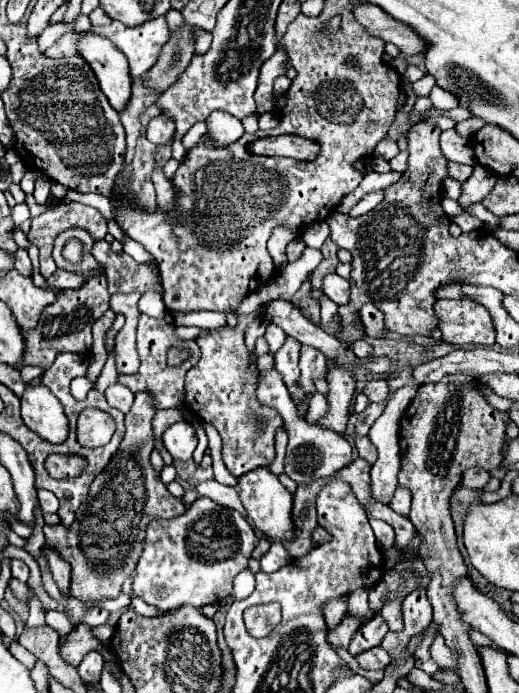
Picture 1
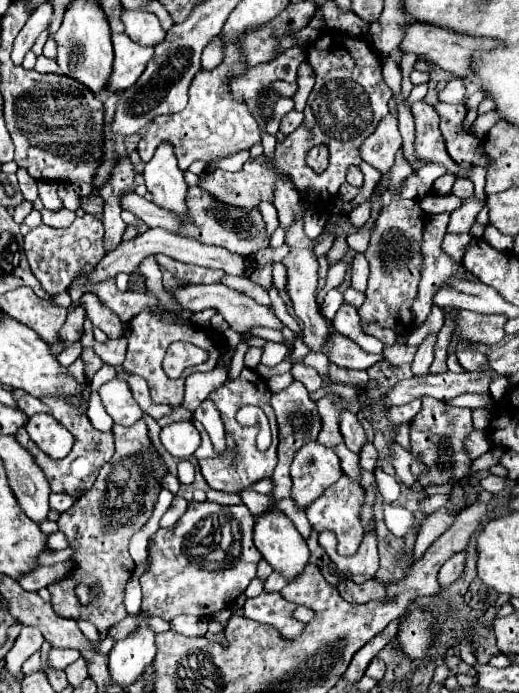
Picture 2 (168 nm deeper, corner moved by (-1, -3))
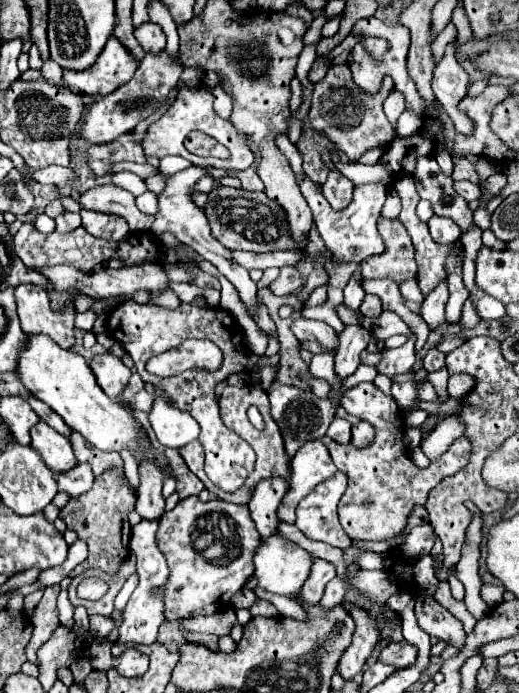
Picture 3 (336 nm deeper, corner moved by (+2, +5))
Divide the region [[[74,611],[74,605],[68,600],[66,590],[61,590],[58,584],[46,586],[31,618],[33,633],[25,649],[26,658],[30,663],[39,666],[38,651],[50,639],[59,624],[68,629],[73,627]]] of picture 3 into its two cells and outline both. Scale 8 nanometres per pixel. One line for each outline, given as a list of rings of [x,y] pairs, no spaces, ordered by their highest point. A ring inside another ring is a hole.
[[[58,584],[46,586],[44,594],[40,603],[35,610],[33,610],[31,623],[33,626],[33,633],[31,641],[28,642],[25,649],[26,658],[30,663],[39,666],[38,651],[46,641],[50,639],[54,630],[59,627],[59,611],[57,609],[57,597],[60,594],[60,587]]]
[[[61,590],[57,597],[57,609],[59,611],[59,624],[71,629],[74,623],[74,605],[68,600],[68,592]]]

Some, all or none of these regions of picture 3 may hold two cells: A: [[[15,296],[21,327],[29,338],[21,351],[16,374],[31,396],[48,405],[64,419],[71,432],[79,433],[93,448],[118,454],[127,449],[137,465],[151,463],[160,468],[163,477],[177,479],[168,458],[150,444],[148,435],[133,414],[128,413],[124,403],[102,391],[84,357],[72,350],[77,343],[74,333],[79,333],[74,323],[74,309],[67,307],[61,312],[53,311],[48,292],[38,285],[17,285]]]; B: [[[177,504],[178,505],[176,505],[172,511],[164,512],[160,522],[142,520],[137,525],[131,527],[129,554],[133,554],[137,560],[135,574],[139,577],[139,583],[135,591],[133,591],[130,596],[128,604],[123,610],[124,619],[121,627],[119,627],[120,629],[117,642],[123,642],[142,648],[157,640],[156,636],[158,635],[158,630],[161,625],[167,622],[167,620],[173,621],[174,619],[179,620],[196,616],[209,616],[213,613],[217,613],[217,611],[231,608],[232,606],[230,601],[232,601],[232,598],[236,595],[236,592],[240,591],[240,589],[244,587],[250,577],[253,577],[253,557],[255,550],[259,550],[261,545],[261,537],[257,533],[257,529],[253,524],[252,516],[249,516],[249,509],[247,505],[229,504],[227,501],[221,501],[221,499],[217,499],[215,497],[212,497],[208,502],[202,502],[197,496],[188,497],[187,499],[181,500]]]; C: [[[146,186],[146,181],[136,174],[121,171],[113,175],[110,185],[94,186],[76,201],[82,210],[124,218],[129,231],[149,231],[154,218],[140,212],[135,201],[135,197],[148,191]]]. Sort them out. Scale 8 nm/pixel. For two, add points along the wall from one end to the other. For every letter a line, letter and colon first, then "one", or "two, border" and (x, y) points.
A: two, border (27, 334), (49, 336), (60, 347), (71, 349)
B: two, border (159, 522), (154, 541), (169, 569), (163, 594), (164, 616), (167, 619)
C: two, border (111, 184), (114, 183), (125, 188), (135, 196)

